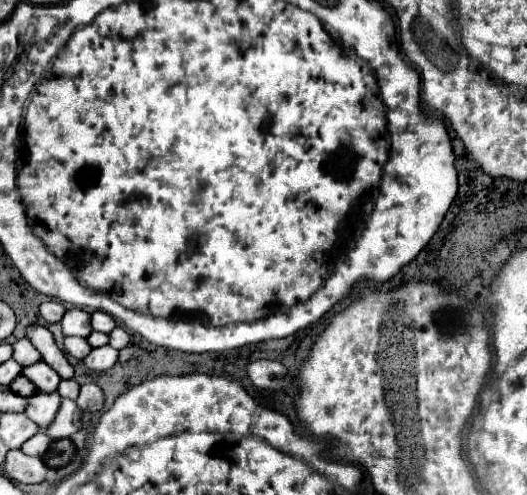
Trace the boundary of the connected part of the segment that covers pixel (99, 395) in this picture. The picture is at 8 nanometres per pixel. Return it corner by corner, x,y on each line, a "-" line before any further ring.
87,383
81,387
77,405
85,411
99,411
103,407
103,391
95,383

